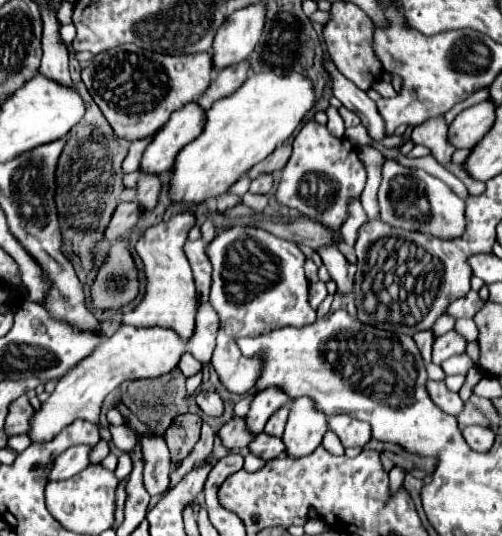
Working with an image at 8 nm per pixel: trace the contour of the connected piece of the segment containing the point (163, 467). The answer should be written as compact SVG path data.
M141 435L143 459L145 459L145 489L153 495L163 495L169 489L169 473L171 473L171 455L167 444L161 437Z

